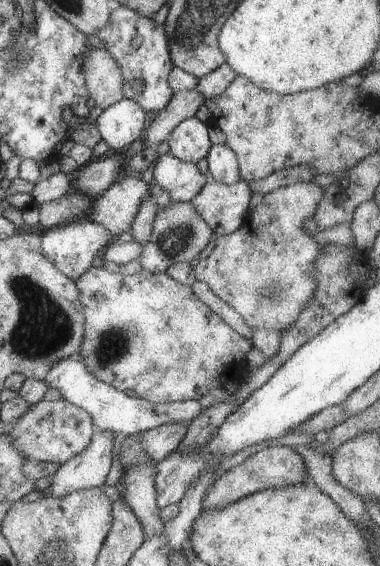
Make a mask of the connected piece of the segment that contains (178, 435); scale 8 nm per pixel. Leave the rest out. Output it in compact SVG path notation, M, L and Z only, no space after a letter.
M172 421L142 433L143 445L151 460L157 463L178 449L188 429L187 422Z

